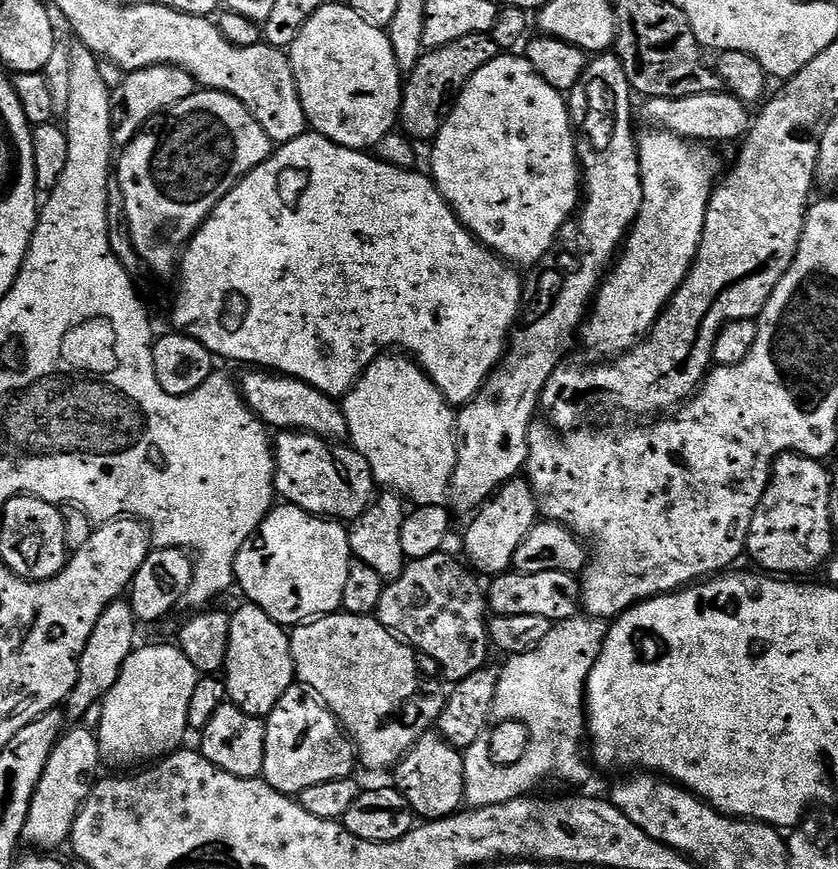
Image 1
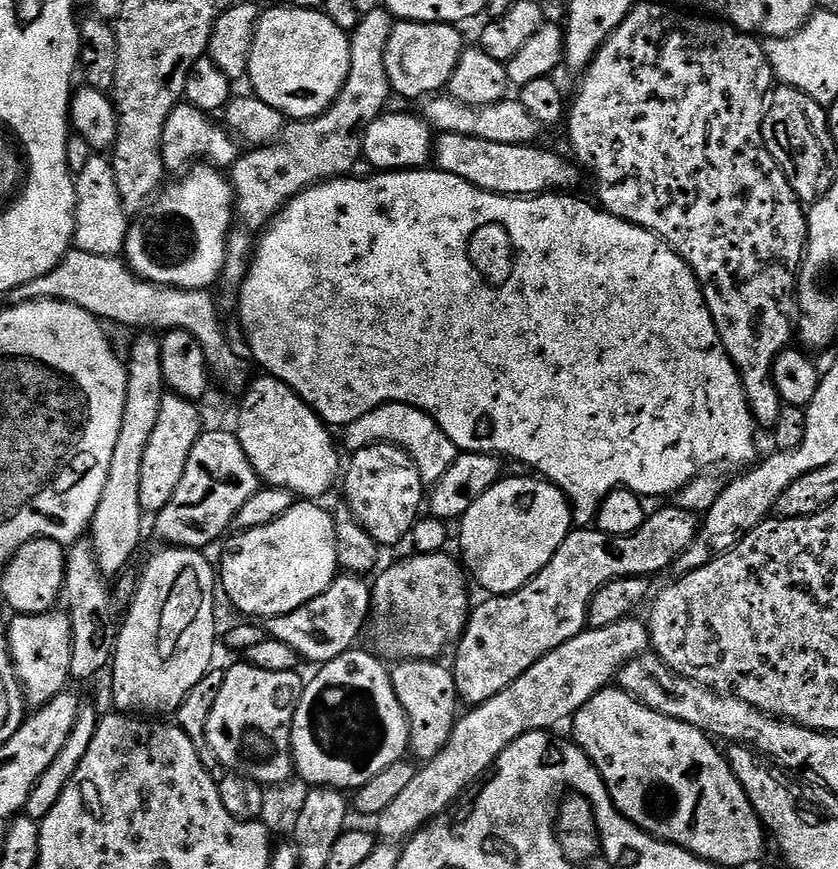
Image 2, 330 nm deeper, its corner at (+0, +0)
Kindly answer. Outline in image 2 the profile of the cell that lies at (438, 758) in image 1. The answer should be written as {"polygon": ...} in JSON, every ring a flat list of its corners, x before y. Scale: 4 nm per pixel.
{"polygon":[[439,659,401,660,390,668,394,694,408,719,408,747,411,755,420,762,433,760,440,753,458,719,458,697,452,669,447,663,440,663,444,662]]}

